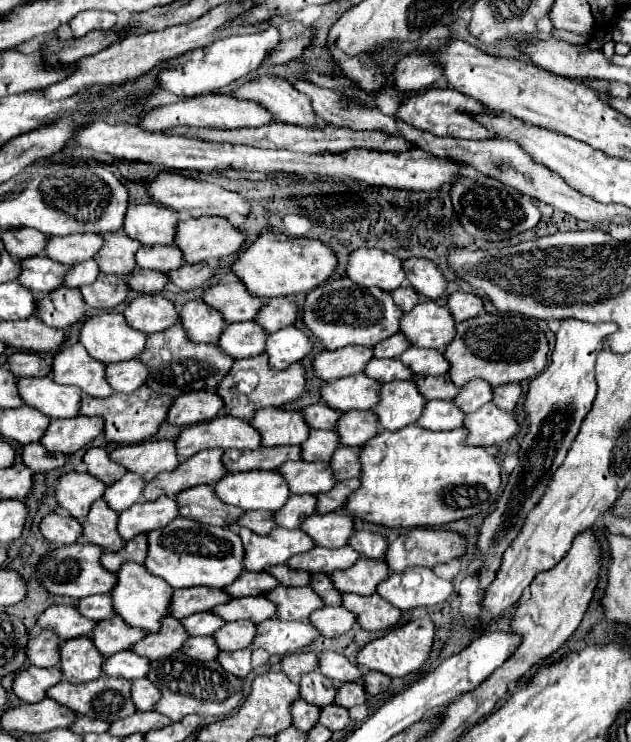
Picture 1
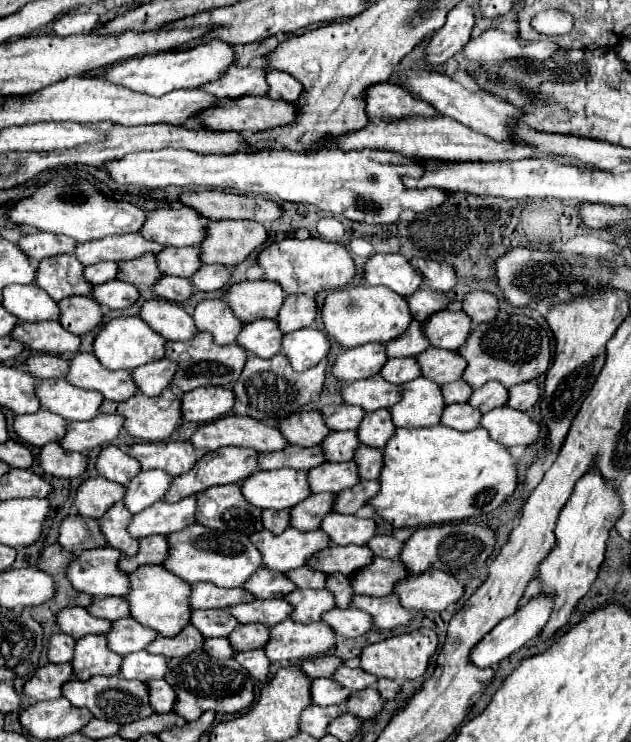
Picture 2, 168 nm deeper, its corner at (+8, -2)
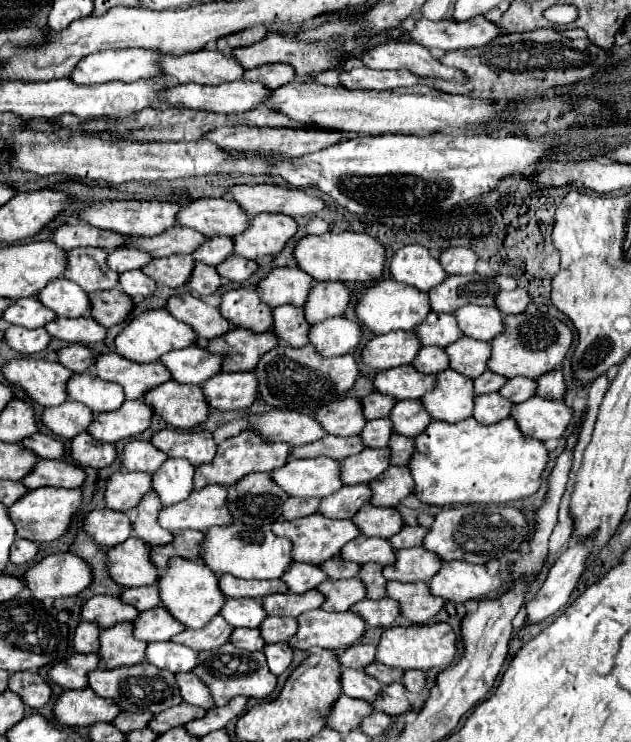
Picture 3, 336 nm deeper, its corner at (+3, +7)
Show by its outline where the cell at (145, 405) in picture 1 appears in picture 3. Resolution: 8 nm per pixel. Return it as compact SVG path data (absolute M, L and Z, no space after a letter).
M165 382L145 394L145 402L161 414L165 422L183 430L195 428L207 420L209 404L201 386Z

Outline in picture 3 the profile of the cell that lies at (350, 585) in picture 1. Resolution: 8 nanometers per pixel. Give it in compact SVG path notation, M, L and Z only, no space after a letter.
M423 546L419 548L405 548L397 550L397 562L395 566L385 566L383 574L389 580L399 580L399 582L429 582L433 574L441 568L441 558L437 554L425 550Z

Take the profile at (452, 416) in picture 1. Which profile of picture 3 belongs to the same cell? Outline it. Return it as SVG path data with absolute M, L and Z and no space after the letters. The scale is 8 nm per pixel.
M483 394L477 396L473 418L481 424L493 424L511 416L513 402L507 402L501 394Z

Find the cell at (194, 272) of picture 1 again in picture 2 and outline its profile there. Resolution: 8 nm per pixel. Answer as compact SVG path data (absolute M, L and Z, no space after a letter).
M204 265L190 279L192 285L200 291L214 291L214 289L224 289L228 285L230 271L224 265Z

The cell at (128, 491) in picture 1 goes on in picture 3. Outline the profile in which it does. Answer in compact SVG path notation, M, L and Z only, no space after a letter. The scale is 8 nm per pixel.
M169 458L153 474L153 490L159 494L161 502L165 506L173 506L177 502L183 502L193 492L193 474L195 466L185 458Z

